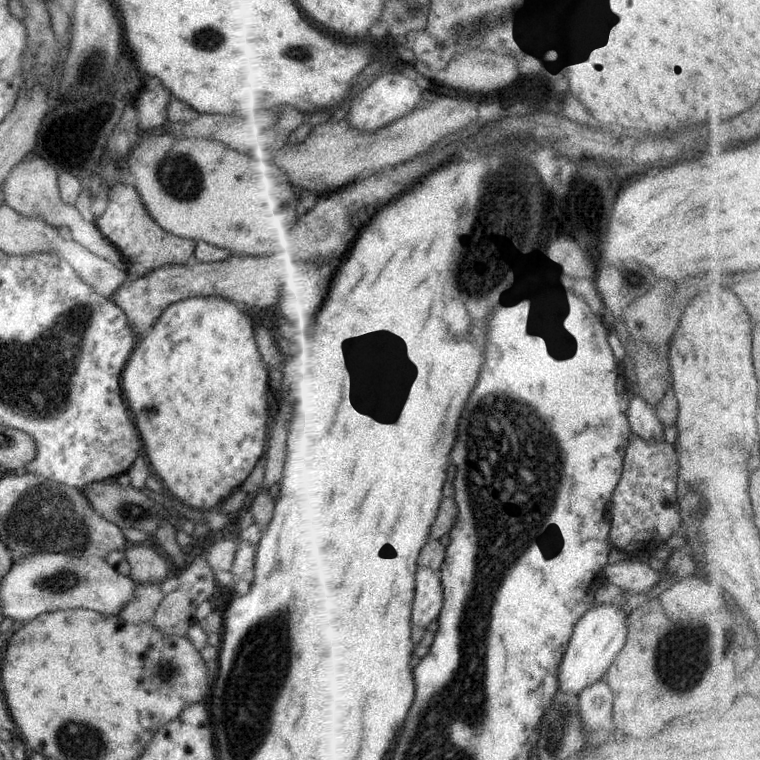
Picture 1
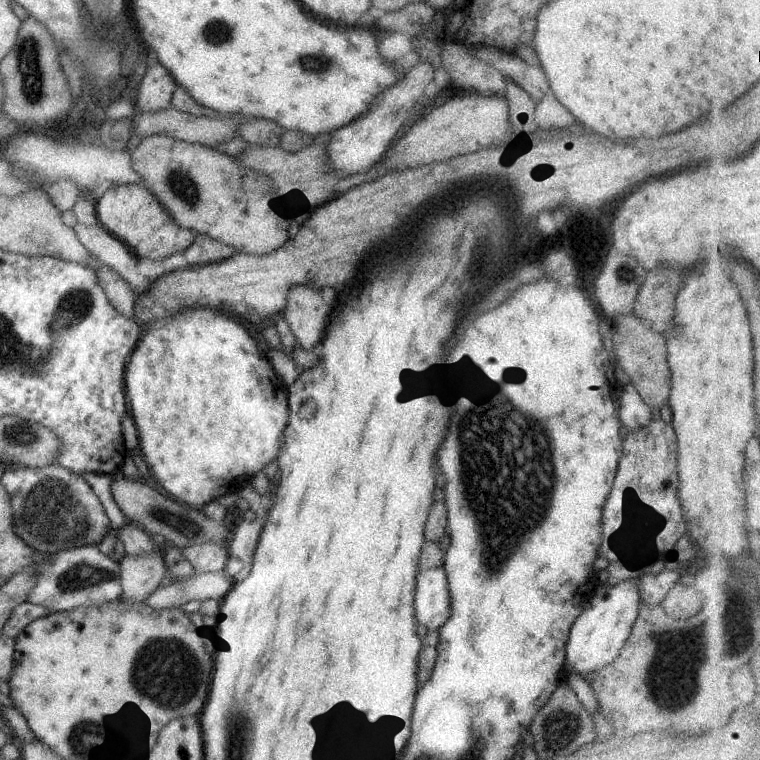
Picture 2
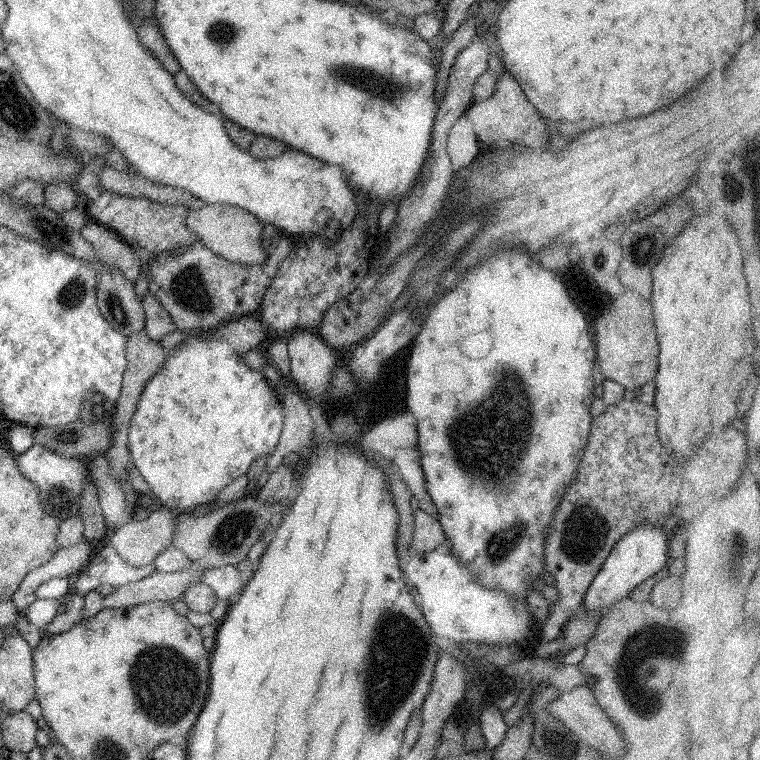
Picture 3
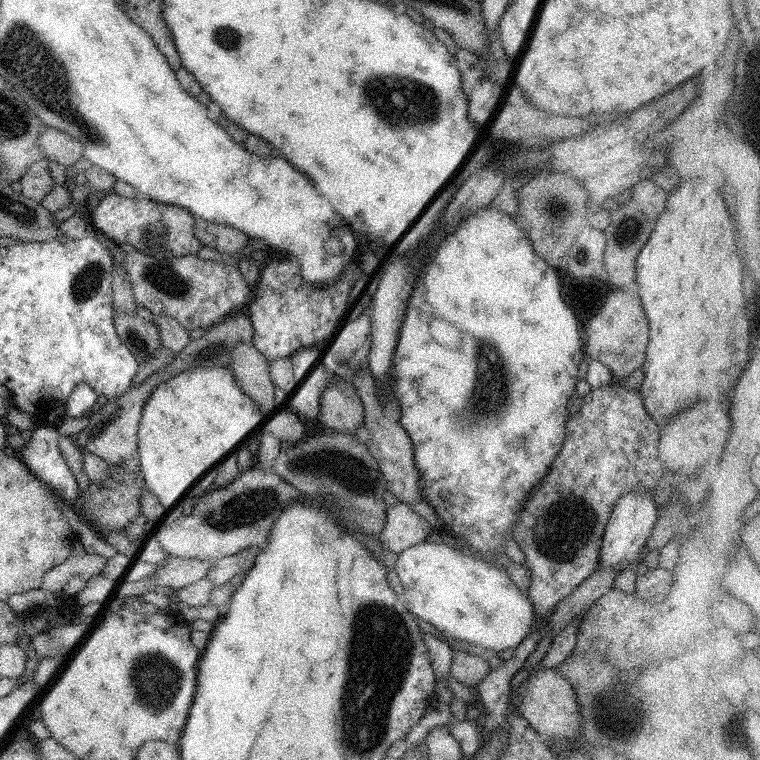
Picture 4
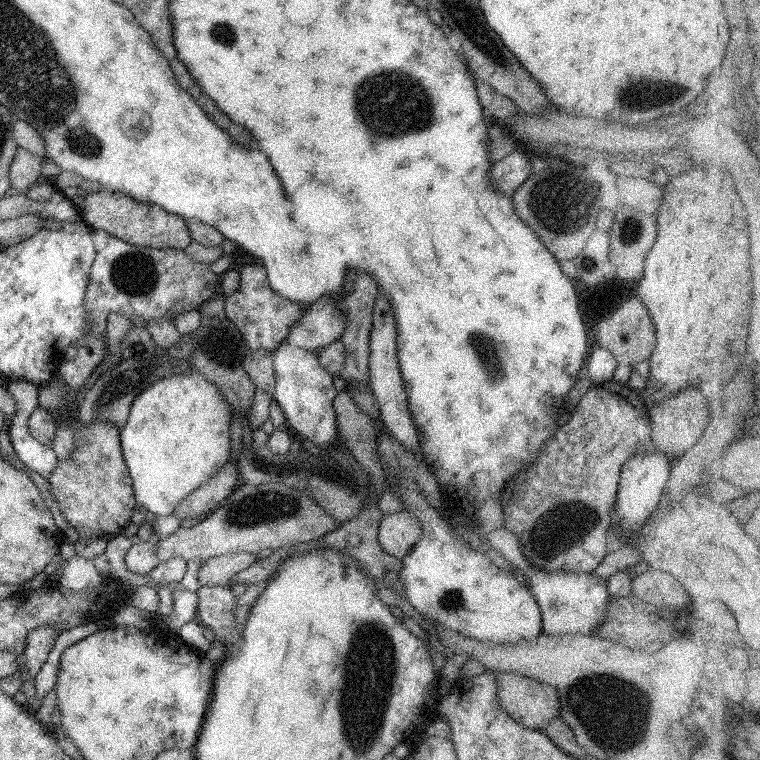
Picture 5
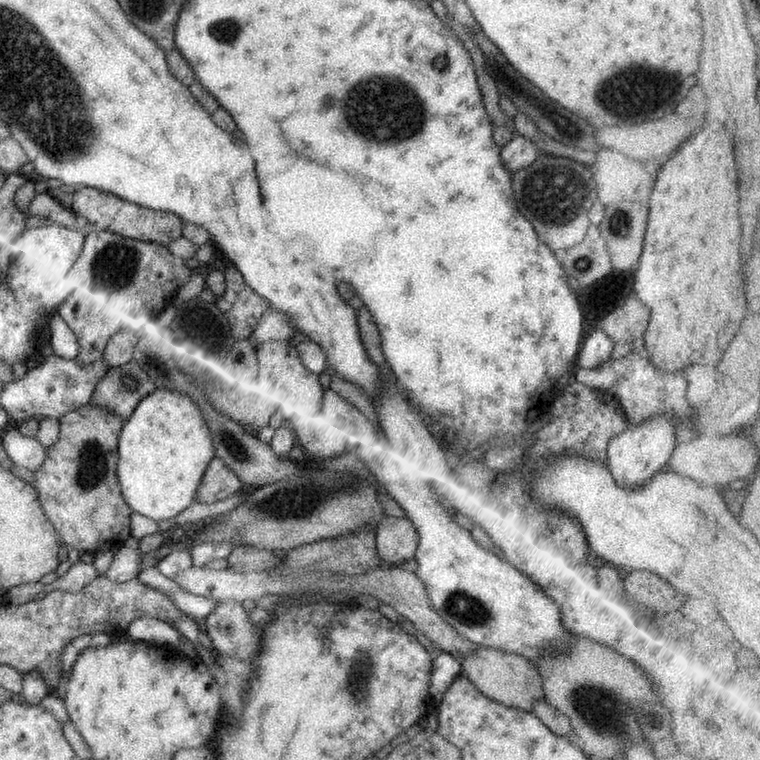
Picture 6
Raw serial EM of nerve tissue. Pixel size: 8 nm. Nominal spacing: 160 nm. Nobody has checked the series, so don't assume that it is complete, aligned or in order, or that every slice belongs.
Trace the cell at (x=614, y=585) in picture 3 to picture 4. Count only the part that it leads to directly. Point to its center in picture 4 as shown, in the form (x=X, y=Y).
(x=632, y=518)

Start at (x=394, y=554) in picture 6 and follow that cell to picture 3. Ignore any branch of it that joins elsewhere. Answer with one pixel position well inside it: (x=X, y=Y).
(x=428, y=534)

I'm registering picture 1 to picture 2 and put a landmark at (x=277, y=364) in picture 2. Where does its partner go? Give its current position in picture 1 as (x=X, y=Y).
(x=278, y=369)

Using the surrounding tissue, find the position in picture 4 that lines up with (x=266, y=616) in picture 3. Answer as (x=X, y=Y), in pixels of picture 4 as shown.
(x=257, y=610)

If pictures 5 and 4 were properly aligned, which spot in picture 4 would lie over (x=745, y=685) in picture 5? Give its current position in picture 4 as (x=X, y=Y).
(x=742, y=683)

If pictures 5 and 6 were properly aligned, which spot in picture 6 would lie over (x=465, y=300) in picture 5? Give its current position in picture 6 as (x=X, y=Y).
(x=460, y=297)

